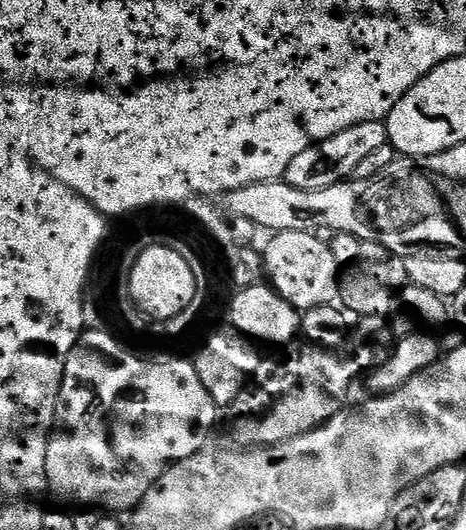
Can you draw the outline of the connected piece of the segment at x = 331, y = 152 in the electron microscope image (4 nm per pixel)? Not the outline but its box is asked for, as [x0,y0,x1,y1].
[282,121,388,191]

